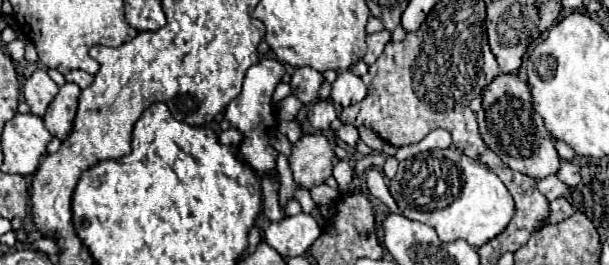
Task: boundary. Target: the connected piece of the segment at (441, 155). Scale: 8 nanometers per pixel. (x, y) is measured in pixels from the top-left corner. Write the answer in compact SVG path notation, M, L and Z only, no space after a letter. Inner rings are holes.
M455 146L421 152L399 162L399 170L389 182L389 192L407 218L431 226L443 242L465 240L473 248L501 234L515 214L513 196L499 176Z

